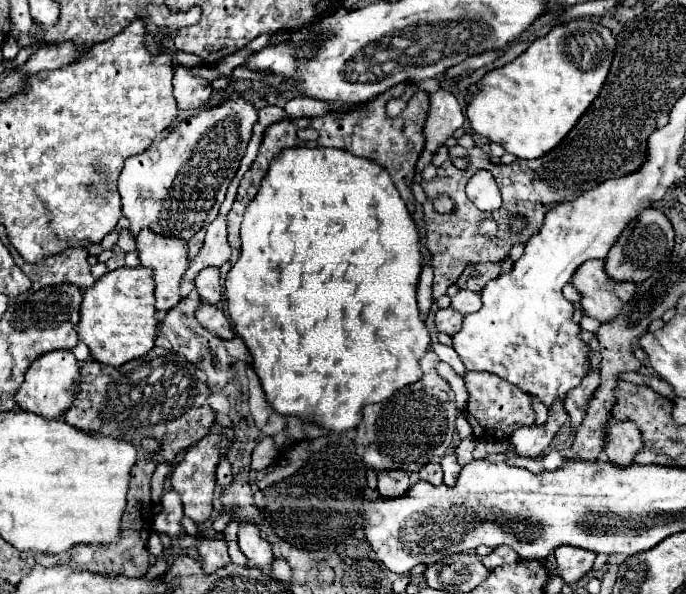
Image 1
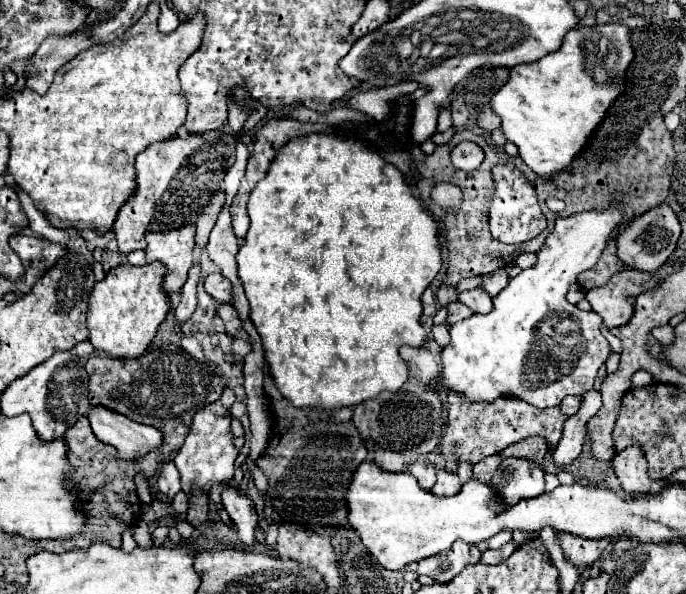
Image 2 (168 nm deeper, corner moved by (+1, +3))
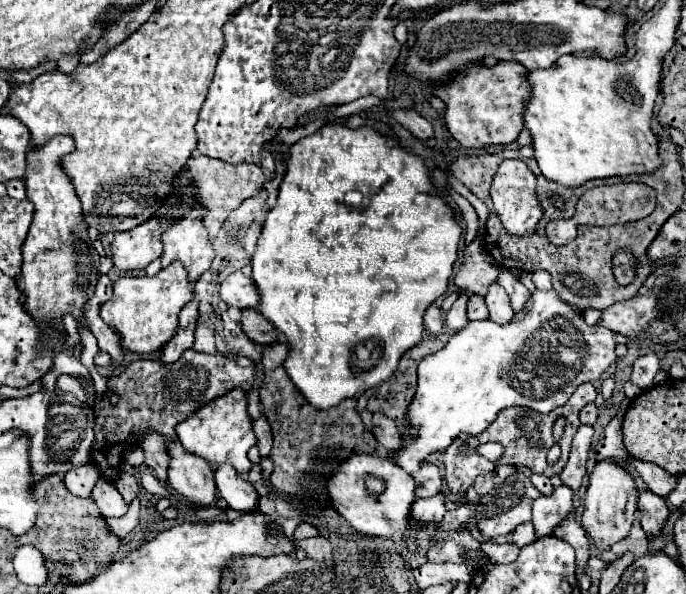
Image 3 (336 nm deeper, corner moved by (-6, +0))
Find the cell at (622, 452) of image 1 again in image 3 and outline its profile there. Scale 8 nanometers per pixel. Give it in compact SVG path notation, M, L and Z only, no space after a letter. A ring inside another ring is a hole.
M643 491L639 495L639 511L641 511L641 527L647 539L659 537L661 529L669 519L669 505L663 497L655 495L653 491Z

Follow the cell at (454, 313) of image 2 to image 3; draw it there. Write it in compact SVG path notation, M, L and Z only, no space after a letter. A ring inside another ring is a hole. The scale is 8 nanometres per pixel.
M471 295L469 307L467 307L467 317L469 317L471 321L475 321L475 319L487 319L487 317L489 317L483 295Z

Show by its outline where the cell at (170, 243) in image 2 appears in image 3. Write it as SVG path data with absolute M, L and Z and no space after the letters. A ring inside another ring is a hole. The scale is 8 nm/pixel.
M199 203L199 207L175 221L161 239L165 245L165 251L161 255L163 267L177 259L185 263L191 281L197 281L211 267L211 261L215 257L211 239L203 227L203 215L203 205Z

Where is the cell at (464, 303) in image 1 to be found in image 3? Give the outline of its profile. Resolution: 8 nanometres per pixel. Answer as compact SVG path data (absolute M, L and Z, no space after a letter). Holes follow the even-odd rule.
M491 283L489 285L489 291L485 295L485 301L487 301L487 307L489 307L489 319L491 321L495 321L499 325L511 321L511 315L515 311L511 309L509 295L503 291L503 287L499 283Z

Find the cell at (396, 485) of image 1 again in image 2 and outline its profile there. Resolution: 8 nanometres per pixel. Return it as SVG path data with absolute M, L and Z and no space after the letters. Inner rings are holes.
M376 448L374 464L376 464L378 468L384 468L386 472L404 472L404 460L402 460L402 456L396 454L396 452L386 452L386 450Z

